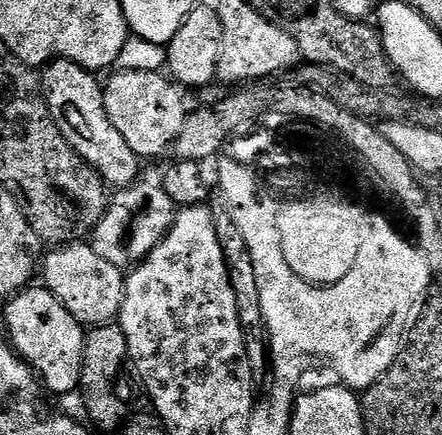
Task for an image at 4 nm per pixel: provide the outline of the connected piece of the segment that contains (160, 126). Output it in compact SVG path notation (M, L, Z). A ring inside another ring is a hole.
M123 69L114 72L108 82L104 82L105 110L107 119L115 123L115 131L127 139L127 147L142 159L161 157L168 154L183 131L191 112L191 104L185 96L184 85L177 84L172 77L158 71L131 71Z

